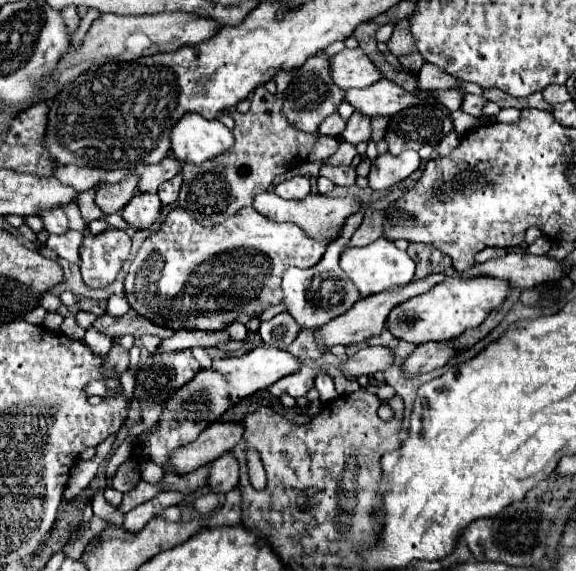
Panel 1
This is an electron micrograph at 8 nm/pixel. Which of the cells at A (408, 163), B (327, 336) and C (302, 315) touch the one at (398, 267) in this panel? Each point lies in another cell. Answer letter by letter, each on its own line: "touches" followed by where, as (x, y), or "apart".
A: apart
B: touches (388, 289)
C: touches (348, 275)

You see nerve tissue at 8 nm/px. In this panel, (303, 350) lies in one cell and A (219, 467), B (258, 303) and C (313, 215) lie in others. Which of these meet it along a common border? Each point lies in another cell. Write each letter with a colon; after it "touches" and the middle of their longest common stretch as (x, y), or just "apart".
A: apart
B: apart
C: apart

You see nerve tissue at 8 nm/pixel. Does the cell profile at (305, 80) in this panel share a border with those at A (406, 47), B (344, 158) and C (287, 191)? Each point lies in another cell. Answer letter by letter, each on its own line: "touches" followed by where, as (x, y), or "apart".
A: apart
B: apart
C: apart

